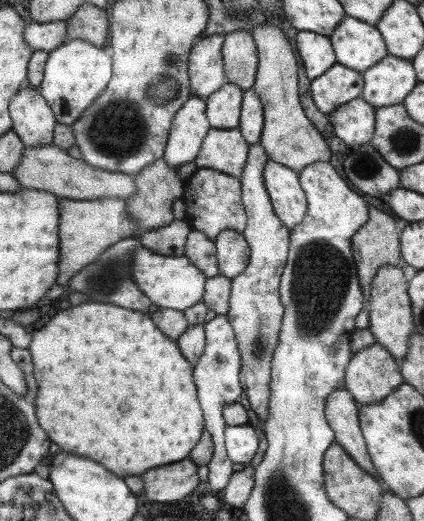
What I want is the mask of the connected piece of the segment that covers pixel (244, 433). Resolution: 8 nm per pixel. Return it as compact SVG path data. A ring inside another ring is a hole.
M227 426L225 431L226 451L234 463L249 465L259 446L257 430L251 426Z

